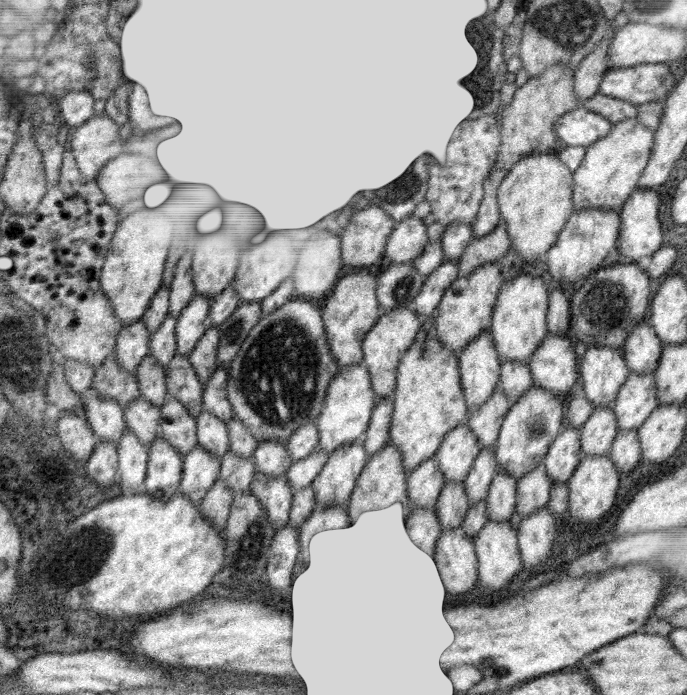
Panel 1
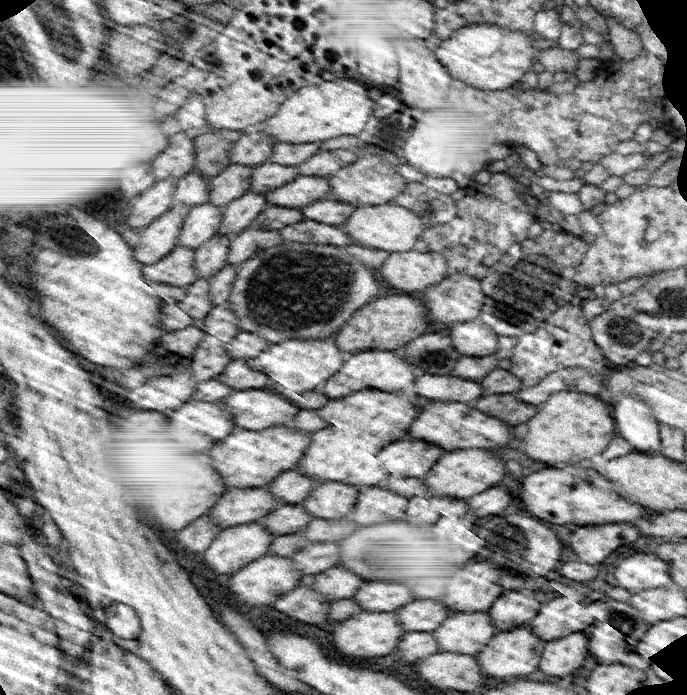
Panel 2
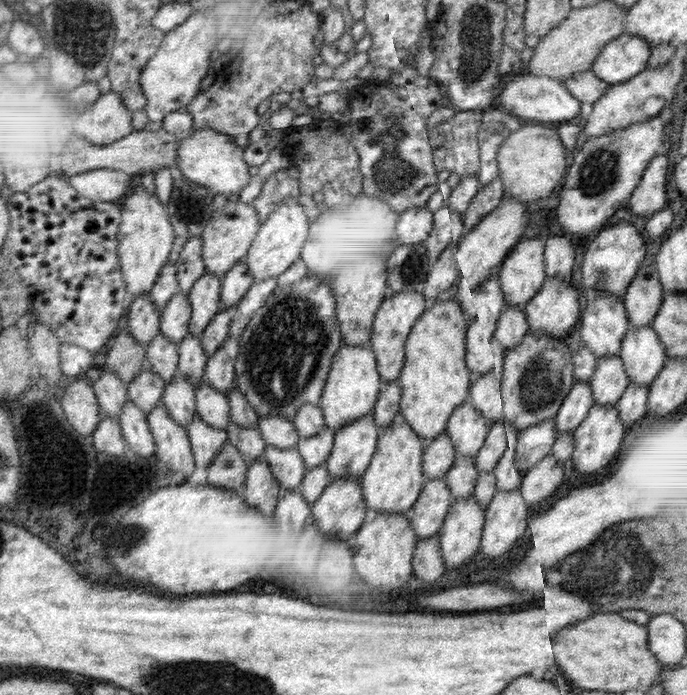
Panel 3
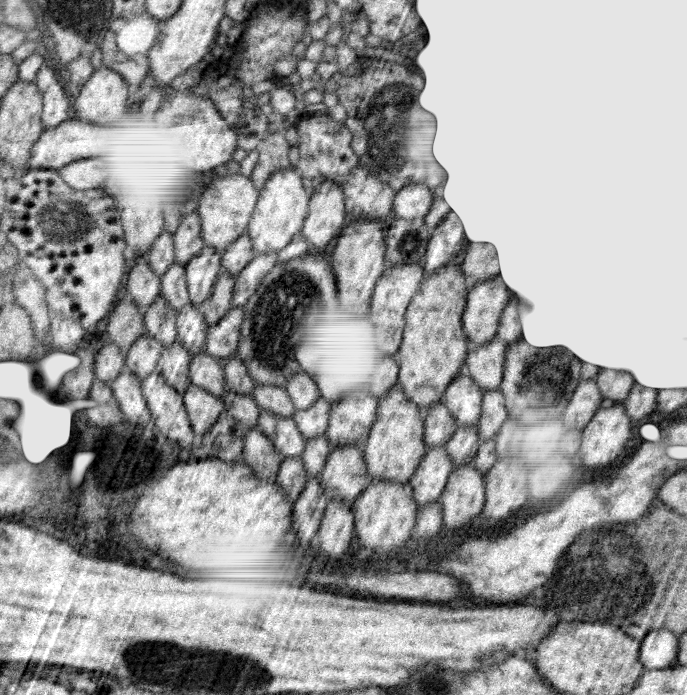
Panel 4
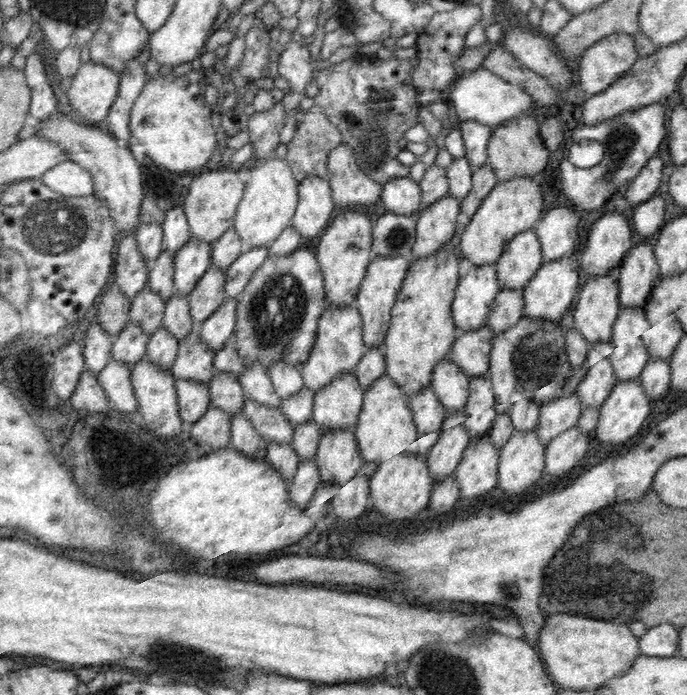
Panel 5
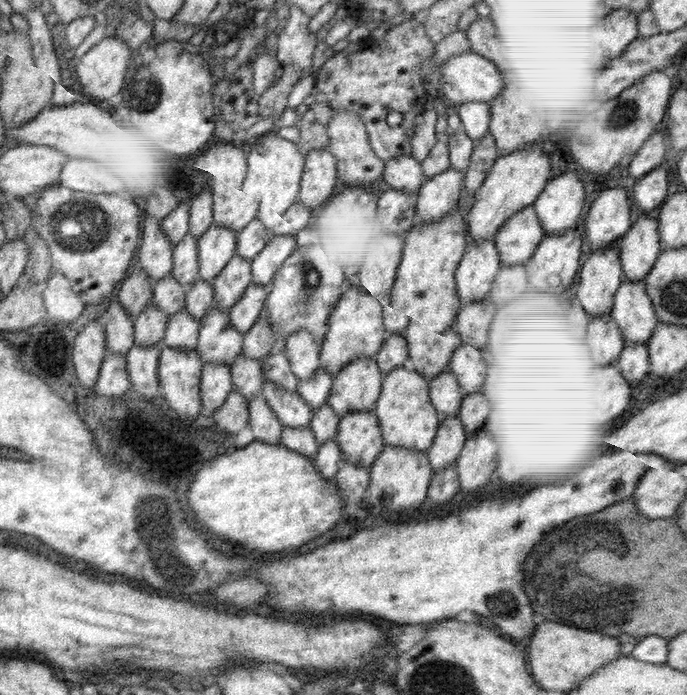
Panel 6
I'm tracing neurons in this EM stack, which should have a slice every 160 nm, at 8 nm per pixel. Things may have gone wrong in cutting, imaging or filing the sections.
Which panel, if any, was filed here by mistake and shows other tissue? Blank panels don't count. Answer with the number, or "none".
none

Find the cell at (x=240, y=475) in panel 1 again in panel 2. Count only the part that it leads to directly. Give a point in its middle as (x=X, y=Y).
(x=198, y=302)

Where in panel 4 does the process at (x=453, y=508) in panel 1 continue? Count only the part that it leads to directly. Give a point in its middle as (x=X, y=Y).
(x=462, y=448)

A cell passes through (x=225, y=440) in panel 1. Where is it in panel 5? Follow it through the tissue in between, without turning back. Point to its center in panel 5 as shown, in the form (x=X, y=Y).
(x=195, y=361)

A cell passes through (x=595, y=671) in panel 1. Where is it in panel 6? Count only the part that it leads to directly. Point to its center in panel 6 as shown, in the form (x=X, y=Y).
(x=559, y=657)

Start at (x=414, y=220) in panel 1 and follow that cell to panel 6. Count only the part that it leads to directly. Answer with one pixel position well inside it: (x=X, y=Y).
(x=404, y=173)

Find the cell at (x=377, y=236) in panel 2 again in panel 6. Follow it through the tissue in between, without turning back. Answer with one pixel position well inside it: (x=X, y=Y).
(x=275, y=167)

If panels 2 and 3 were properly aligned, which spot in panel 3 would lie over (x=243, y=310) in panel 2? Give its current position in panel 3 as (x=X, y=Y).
(x=275, y=425)

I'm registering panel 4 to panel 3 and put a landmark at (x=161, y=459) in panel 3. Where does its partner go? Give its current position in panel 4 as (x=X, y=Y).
(x=158, y=446)

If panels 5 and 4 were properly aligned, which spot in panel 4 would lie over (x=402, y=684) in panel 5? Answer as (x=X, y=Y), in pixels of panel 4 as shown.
(x=390, y=690)

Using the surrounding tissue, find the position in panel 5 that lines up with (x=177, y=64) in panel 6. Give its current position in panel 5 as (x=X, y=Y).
(x=175, y=76)

